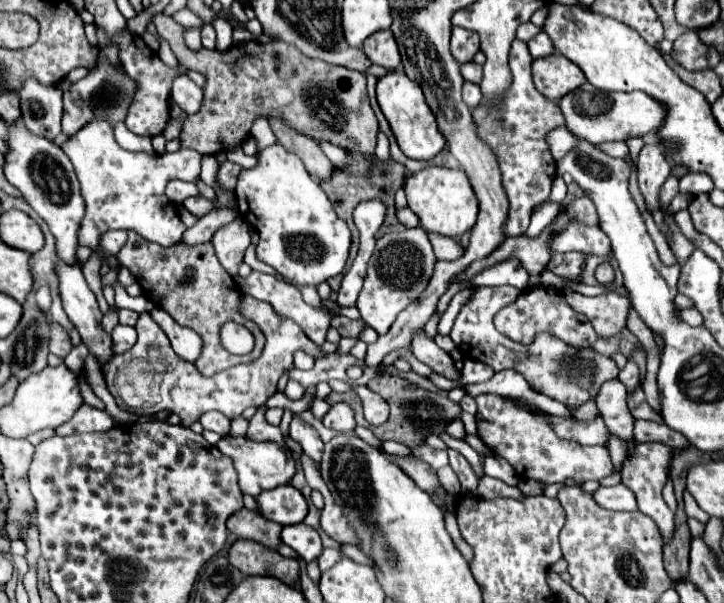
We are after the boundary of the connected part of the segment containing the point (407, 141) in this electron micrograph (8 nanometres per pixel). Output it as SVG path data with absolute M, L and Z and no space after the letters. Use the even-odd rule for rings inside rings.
M390 71L388 75L380 77L376 85L376 95L378 105L384 117L388 119L392 133L404 155L408 155L410 159L432 159L444 149L446 139L440 133L436 117L424 99L422 87L416 81L410 81L404 71Z

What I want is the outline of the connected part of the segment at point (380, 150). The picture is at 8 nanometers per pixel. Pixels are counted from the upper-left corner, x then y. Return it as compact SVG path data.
M380 131L378 133L378 145L376 145L376 157L378 159L382 159L382 161L386 161L386 159L390 159L390 151L388 151L388 137Z

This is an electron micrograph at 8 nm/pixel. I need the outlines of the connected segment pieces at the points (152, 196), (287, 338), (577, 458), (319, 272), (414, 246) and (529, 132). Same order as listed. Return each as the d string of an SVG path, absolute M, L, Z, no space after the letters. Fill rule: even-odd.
M108 119L90 121L76 135L72 135L62 145L62 149L70 157L78 173L82 197L86 201L86 217L82 219L82 225L78 229L80 245L90 247L94 253L100 253L100 237L112 229L132 229L144 239L154 241L162 247L170 247L180 241L186 225L180 221L178 207L168 203L164 189L172 179L196 181L200 175L200 153L184 147L176 153L164 155L126 151L116 143Z
M244 293L240 297L240 303L242 303L242 315L250 321L256 321L262 327L262 333L266 337L266 349L256 361L230 367L212 377L204 377L196 369L194 363L188 363L182 357L178 357L172 351L170 341L166 333L160 329L160 325L148 313L142 313L136 323L136 331L138 331L136 345L128 353L112 357L102 367L102 375L106 377L108 391L112 393L116 403L120 401L118 407L128 409L128 411L132 409L134 413L142 413L142 415L170 411L182 419L180 423L184 427L190 427L192 423L196 423L200 415L206 411L220 411L228 419L234 419L246 407L260 407L268 401L268 397L276 393L276 383L280 379L280 373L284 369L294 367L292 359L294 359L296 349L306 351L312 357L324 355L296 325L296 321L280 319L280 315L274 313L272 305L266 305L264 301L258 301ZM130 403L134 403L134 407Z
M478 395L478 435L482 441L490 447L490 451L502 459L506 459L518 477L522 479L536 479L546 485L560 483L564 479L576 479L576 481L588 481L612 473L612 461L606 447L600 445L578 445L574 441L560 441L554 429L550 429L548 421L542 421L542 417L530 413L526 405L514 405L514 401L506 401L500 395Z
M276 143L262 149L258 153L258 163L252 169L242 169L236 185L236 205L240 217L244 217L260 235L256 245L258 259L272 265L282 277L294 281L296 285L318 285L344 271L352 243L350 229L346 221L336 215L330 199L310 177L300 157L294 157L294 153L282 149L282 145Z
M422 227L380 237L376 241L374 255L368 263L368 277L356 303L364 323L372 327L378 335L384 335L396 321L398 313L426 289L434 273L434 265L436 257L428 241L428 235L426 231L422 231Z
M514 39L510 49L510 69L512 69L512 85L500 105L500 111L488 111L482 105L474 111L474 119L478 125L478 135L492 147L500 171L502 171L502 185L510 199L510 215L506 223L506 235L518 237L524 235L530 223L532 207L542 203L552 189L552 181L556 177L556 161L550 155L550 149L544 141L546 133L554 127L564 125L564 117L560 113L558 103L546 99L542 93L534 89L532 75L530 75L532 55L524 41Z

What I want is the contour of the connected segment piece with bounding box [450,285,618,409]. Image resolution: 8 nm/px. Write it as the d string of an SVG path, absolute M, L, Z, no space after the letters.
M500 285L500 287L474 287L472 297L462 305L456 323L452 327L452 341L456 347L464 353L464 357L478 359L486 365L490 365L494 371L502 369L514 369L520 373L528 385L560 403L566 407L578 407L584 405L590 399L596 399L600 385L608 379L616 379L618 367L616 363L602 355L596 353L594 349L574 349L572 345L566 345L564 341L558 341L558 337L550 333L538 333L530 345L522 343L512 343L512 339L504 337L494 329L492 317L496 315L498 309L514 301L522 291L512 287L512 285Z

